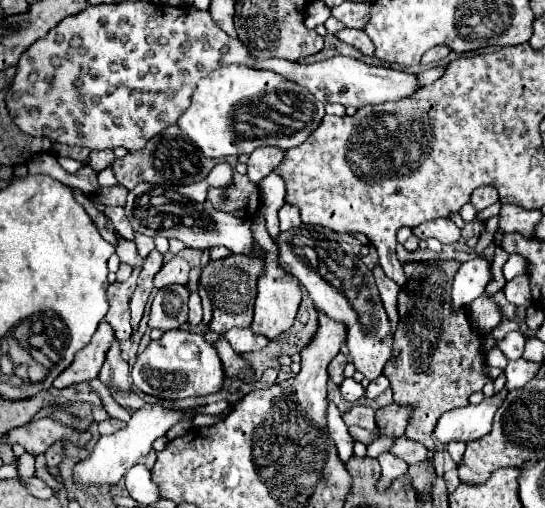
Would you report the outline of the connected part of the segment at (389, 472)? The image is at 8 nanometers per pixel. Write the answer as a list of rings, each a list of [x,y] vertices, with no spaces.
[[[383,452],[381,454],[381,478],[377,482],[377,490],[379,492],[387,492],[389,484],[393,480],[397,480],[399,476],[407,474],[407,466],[403,460],[397,460],[397,456],[393,456],[391,452]]]

